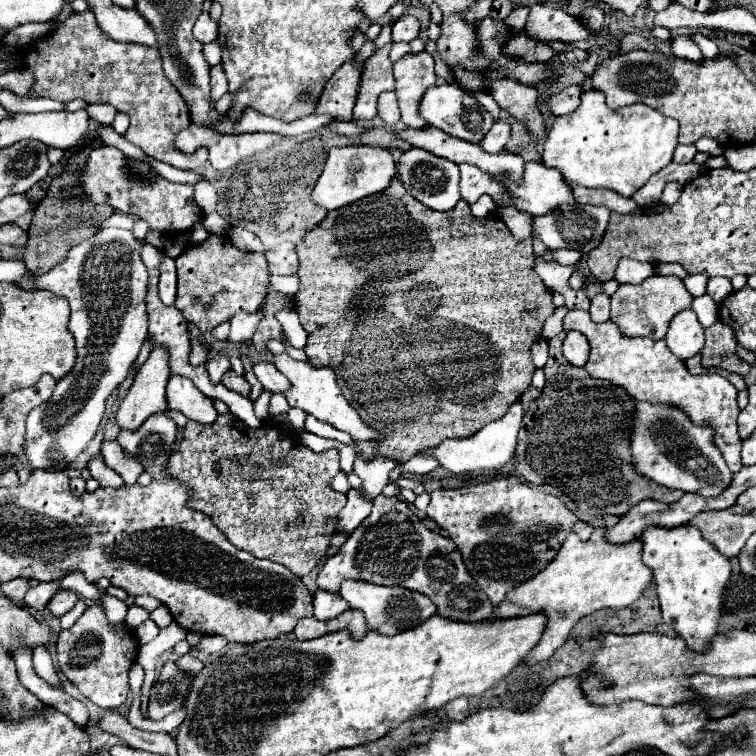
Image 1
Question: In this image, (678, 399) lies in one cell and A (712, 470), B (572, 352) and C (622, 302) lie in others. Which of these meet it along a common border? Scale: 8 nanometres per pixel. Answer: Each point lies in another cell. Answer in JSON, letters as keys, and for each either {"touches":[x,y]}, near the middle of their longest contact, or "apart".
{"A":{"touches":[707,424]},"B":{"touches":[586,339]},"C":{"touches":[633,336]}}

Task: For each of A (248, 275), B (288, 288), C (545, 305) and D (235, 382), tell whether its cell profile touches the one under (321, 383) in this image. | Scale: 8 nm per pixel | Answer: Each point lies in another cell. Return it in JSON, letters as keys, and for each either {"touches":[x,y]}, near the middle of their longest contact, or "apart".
{"A":"apart","B":"apart","C":{"touches":[347,399]},"D":"apart"}

